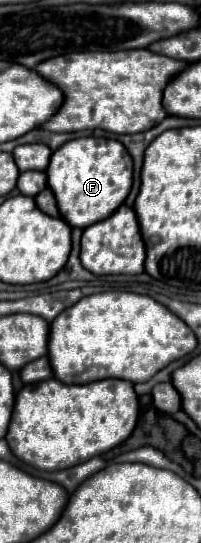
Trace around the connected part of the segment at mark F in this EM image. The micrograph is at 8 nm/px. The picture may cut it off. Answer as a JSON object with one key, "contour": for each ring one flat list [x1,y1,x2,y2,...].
{"contour":[[80,137,64,143,52,153,46,169,48,187,52,189,60,217,70,227,90,227,112,215,120,207,132,187,132,157,116,139]]}

